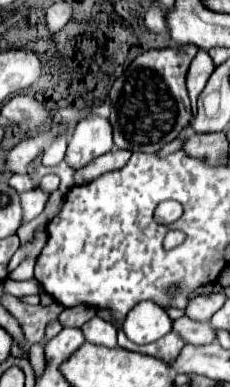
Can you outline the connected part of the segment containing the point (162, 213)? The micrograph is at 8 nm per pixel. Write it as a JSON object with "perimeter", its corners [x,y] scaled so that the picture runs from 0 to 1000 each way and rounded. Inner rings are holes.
{"perimeter":[[[700,522],[674,543],[674,568],[691,579],[743,579],[770,563],[787,563],[796,553],[796,532],[778,522]]]}

